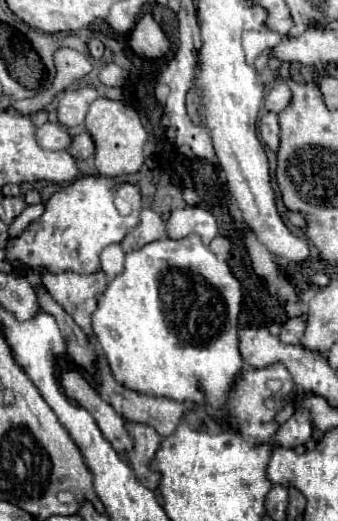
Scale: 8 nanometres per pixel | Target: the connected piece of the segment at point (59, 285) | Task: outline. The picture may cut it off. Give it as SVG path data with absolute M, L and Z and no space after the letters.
M73 271L63 273L41 273L43 287L51 297L65 307L65 311L75 319L75 323L91 335L91 313L95 311L95 301L107 285L107 275L97 271L93 275L77 275Z

